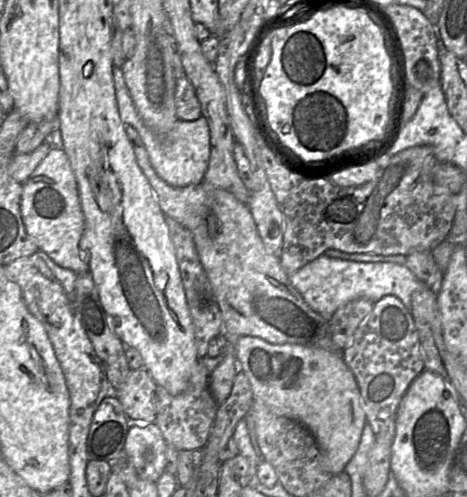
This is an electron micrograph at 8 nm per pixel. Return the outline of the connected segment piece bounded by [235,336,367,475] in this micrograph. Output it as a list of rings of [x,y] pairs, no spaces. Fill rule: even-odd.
[[[254,336],[239,337],[235,352],[238,365],[250,382],[253,400],[263,403],[276,415],[303,424],[317,442],[323,468],[332,475],[345,471],[359,446],[367,419],[357,381],[341,353],[303,344],[273,344]]]

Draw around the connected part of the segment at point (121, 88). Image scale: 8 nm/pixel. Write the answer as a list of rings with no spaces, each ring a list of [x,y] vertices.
[[[113,66],[115,98],[121,121],[132,126],[142,139],[151,165],[157,175],[168,185],[184,187],[203,182],[210,157],[210,131],[204,116],[193,121],[178,120],[166,134],[158,134],[145,125],[140,118],[124,81],[121,68]]]

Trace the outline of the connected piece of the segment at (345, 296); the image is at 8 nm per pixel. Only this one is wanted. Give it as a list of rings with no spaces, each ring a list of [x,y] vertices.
[[[323,254],[289,275],[293,287],[306,304],[329,321],[334,312],[347,302],[365,297],[374,302],[383,296],[392,295],[411,310],[411,296],[426,285],[405,264],[393,262],[356,262],[332,258]]]

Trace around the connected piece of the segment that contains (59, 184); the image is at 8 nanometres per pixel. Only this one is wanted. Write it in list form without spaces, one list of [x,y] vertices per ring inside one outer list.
[[[51,147],[47,156],[22,183],[20,211],[26,233],[36,242],[40,251],[60,267],[76,274],[89,271],[86,254],[80,249],[85,226],[84,215],[76,178],[63,149]]]

